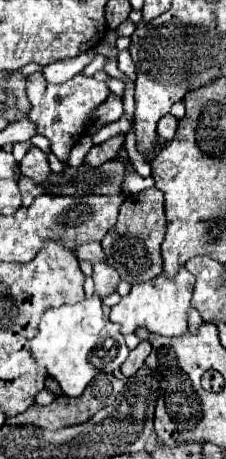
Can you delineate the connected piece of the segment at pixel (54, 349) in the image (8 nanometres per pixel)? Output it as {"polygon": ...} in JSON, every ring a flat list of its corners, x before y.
{"polygon":[[97,296,85,298,79,304,47,310,41,318,37,336,29,342,29,350,35,362,59,382,65,396,81,396,97,374,111,374,121,368,129,356,119,324,111,324,111,320,103,316,101,300]]}

